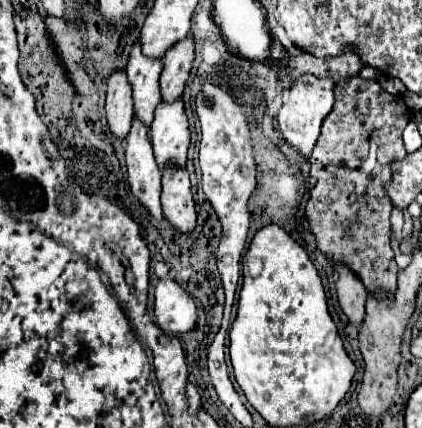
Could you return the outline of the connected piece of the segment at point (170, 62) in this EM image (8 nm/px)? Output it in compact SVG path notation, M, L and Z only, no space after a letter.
M192 36L184 38L174 46L174 50L168 50L162 58L164 68L160 76L160 90L162 90L162 102L176 102L182 92L184 84L188 80L190 68L194 60L194 42Z

